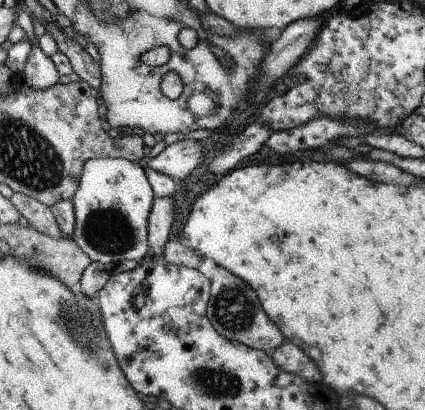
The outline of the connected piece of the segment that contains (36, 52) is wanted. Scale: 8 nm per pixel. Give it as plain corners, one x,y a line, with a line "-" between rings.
32,44
26,64
18,75
24,85
37,89
49,89
61,76
52,59
36,44

